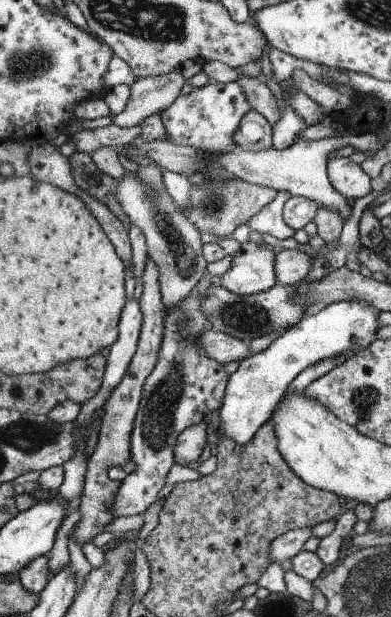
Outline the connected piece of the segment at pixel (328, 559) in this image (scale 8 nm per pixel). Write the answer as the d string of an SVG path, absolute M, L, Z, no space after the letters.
M352 508L348 509L340 514L331 531L321 538L315 553L327 569L337 563L336 559L338 559L340 547L345 544L346 539L350 536L352 525L356 523L356 520Z

